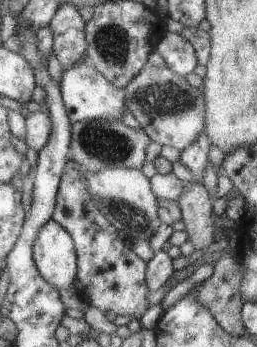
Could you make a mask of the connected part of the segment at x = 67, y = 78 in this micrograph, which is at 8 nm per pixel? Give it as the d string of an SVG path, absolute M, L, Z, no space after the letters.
M87 59L75 62L71 67L62 70L58 74L58 79L60 80L58 86L60 87L62 102L71 123L90 119L120 119L121 113L127 112L124 103L124 91L121 88L113 87Z

